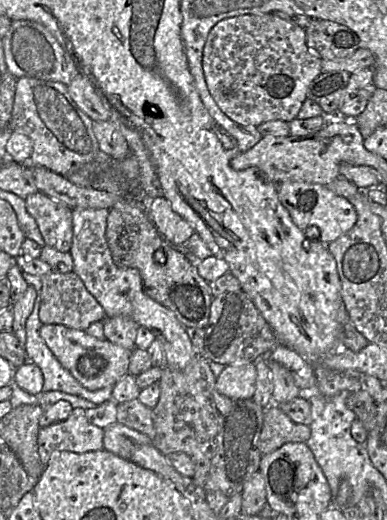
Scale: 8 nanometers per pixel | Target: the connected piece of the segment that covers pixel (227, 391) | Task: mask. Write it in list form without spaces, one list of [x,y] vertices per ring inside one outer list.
[[[254,363],[224,365],[216,379],[219,393],[232,399],[252,398],[256,389],[257,369]]]

